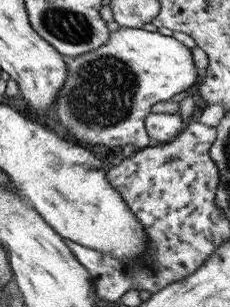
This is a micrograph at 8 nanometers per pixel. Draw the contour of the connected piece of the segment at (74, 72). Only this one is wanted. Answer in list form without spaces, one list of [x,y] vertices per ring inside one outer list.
[[[120,27],[101,47],[65,58],[65,65],[67,77],[49,111],[58,129],[65,127],[66,133],[83,145],[133,144],[135,149],[149,145],[150,137],[143,129],[151,106],[185,91],[197,79],[189,48],[173,36],[142,28]]]

